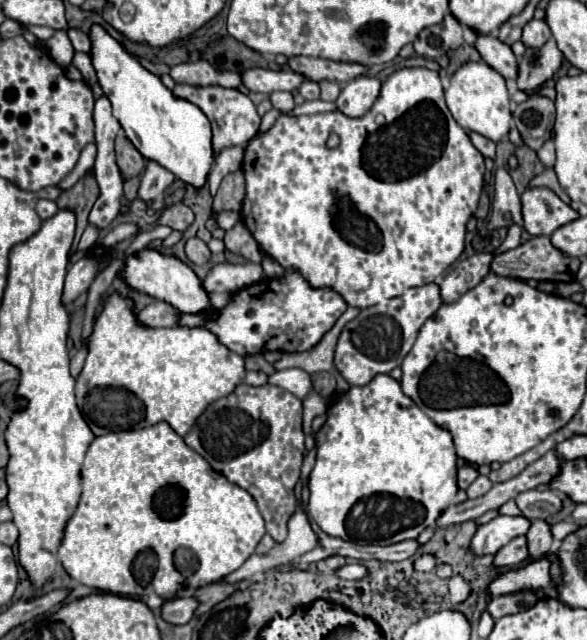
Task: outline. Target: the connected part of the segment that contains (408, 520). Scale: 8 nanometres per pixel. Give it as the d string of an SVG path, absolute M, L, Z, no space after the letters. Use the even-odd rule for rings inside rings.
M379 374L367 386L351 386L329 404L327 420L315 434L317 460L309 476L309 516L317 526L335 538L355 544L389 546L417 538L429 528L457 494L457 456L453 438L403 394L400 382L389 374ZM377 494L389 494L397 500L371 500Z

